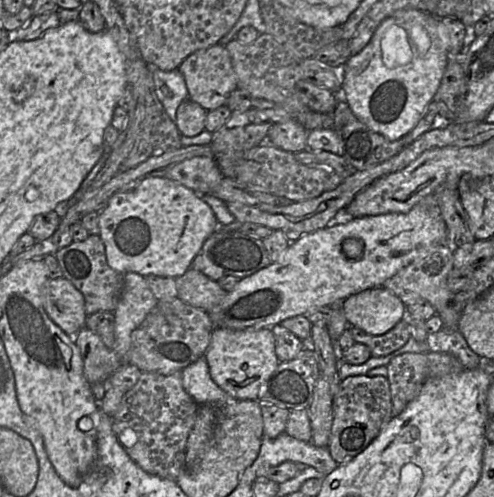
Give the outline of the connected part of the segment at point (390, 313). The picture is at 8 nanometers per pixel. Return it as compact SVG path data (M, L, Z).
M383 287L351 295L343 300L342 310L350 326L371 335L385 334L406 315L406 306L402 300Z

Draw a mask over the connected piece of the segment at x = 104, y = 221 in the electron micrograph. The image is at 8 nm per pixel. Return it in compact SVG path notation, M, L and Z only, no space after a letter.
M164 176L164 177L149 177L139 181L127 190L115 193L99 214L100 234L106 251L108 265L115 271L126 274L135 272L143 276L156 275L160 277L178 278L184 275L190 268L194 258L200 252L203 243L206 239L220 226L212 208L193 190L186 186Z

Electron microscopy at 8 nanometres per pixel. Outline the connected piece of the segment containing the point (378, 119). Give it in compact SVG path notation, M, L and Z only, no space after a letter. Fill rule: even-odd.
M403 9L396 11L393 15L391 15L381 23L381 25L377 28L369 43L357 54L351 55L351 57L346 61L344 66L341 68L340 70L342 82L341 98L343 98L348 103L353 114L368 128L370 128L376 133L383 135L390 141L399 140L405 135L407 135L426 115L429 104L433 100L440 86L448 60L449 60L449 33L441 19L437 18L436 16L430 13L417 9ZM414 24L421 25L427 31L431 40L430 48L423 57L420 57L418 55L416 47L412 43L412 41L410 43L409 30Z

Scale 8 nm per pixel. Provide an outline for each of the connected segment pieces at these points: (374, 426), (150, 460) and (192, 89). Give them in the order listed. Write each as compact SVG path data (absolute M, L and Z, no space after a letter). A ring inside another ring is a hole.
M356 375L343 379L335 396L334 418L327 449L342 464L361 453L392 418L390 384L385 376Z
M181 371L168 375L142 372L137 383L125 392L116 414L110 416L113 430L119 441L120 435L125 429L132 429L137 434L136 443L132 447L126 448L131 459L145 472L173 481L176 481L185 469L187 440L196 424L198 410L201 406L184 390L181 374Z
M221 44L191 54L182 62L178 70L184 77L188 99L198 103L207 112L224 106L230 93L238 89L238 80L230 54L225 46Z

